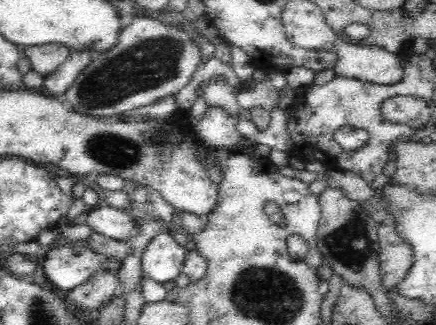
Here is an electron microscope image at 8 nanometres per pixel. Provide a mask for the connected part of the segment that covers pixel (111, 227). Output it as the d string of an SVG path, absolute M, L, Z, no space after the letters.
M113 206L89 208L86 214L86 223L93 232L115 241L128 238L136 230L132 219Z

